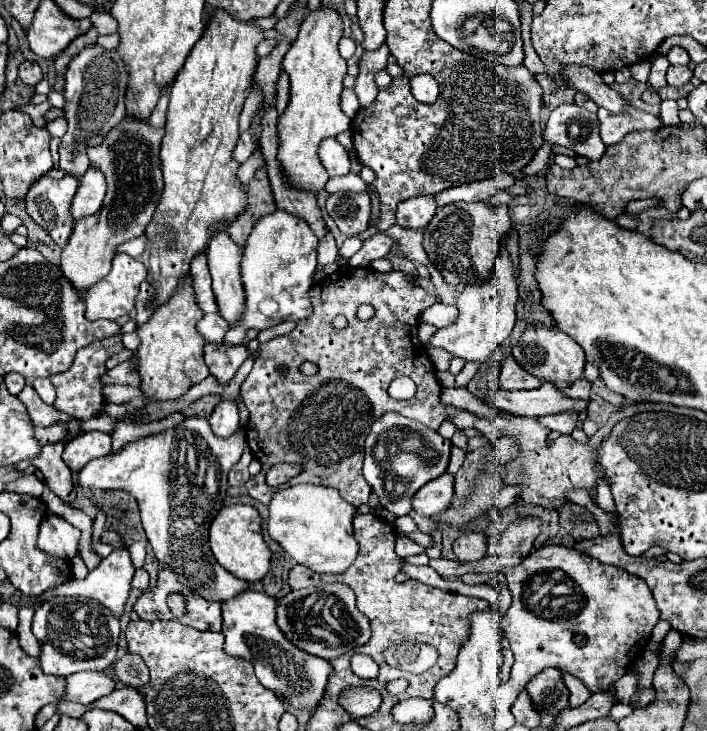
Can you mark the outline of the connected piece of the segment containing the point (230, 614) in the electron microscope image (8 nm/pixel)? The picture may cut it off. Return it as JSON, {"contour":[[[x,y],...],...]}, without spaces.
{"contour":[[[247,589],[239,597],[223,603],[223,635],[225,635],[225,653],[231,657],[243,657],[251,661],[259,683],[273,693],[277,693],[291,711],[315,711],[319,701],[325,697],[327,681],[331,677],[331,663],[297,649],[275,623],[277,601],[271,599],[261,589]]]}

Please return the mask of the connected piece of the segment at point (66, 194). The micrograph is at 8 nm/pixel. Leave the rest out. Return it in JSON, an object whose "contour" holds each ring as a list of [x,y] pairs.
{"contour":[[[43,175],[39,177],[39,181],[35,181],[35,185],[31,185],[25,197],[29,217],[39,227],[43,227],[59,247],[67,243],[73,231],[69,207],[77,185],[79,179],[71,175],[65,175],[61,179],[51,179],[49,175]]]}

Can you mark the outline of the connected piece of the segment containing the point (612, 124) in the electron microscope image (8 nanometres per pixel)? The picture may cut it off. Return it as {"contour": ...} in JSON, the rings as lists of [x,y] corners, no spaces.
{"contour":[[[627,103],[627,109],[619,115],[607,113],[607,109],[599,107],[597,111],[599,123],[601,123],[601,139],[605,145],[615,145],[623,141],[623,137],[631,131],[641,131],[641,129],[659,129],[664,126],[659,116],[645,113],[631,103]]]}

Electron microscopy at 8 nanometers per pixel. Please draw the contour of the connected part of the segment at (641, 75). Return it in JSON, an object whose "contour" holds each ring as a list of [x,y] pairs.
{"contour":[[[639,61],[629,66],[631,75],[634,79],[640,82],[647,83],[651,70],[651,64],[649,61]]]}

